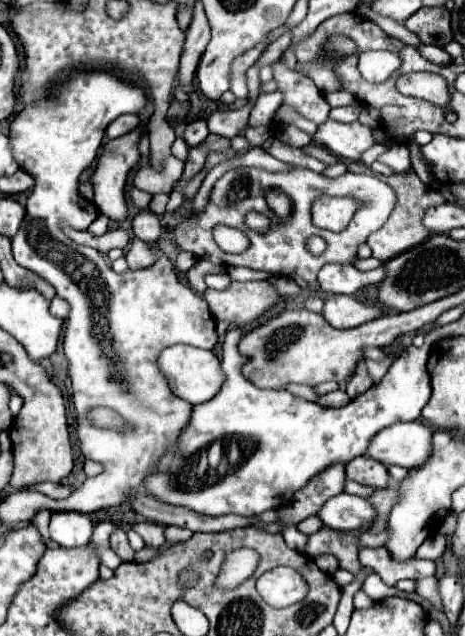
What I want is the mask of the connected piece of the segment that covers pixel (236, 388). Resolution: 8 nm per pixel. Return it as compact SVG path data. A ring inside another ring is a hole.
M234 326L234 328L230 328L226 332L224 352L222 352L224 384L222 384L220 392L212 400L208 400L204 404L196 404L192 408L192 416L190 416L188 424L184 426L184 432L180 432L176 444L172 448L168 448L168 452L164 452L164 458L160 458L150 468L150 472L146 474L142 486L144 486L146 494L154 496L158 502L172 504L172 506L186 506L186 508L190 508L194 512L208 514L208 516L224 516L224 514L260 516L262 512L270 510L270 508L278 508L278 504L282 500L290 500L296 490L300 490L312 476L316 476L318 472L322 472L330 464L336 464L336 462L346 464L352 458L362 456L366 452L366 446L368 446L370 438L378 430L382 430L386 426L392 426L396 422L418 420L422 408L430 400L430 376L426 372L428 350L424 350L424 348L408 346L392 362L386 376L380 382L376 382L368 392L356 396L344 408L326 408L324 410L314 402L294 398L286 390L260 390L252 382L248 382L240 374L240 368L242 368L242 364L246 360L244 356L238 354L238 348L236 348L240 338L242 338L242 330L238 326ZM224 438L238 442L240 458L228 462L226 474L220 474L220 484L204 486L204 490L196 490L196 492L178 492L176 484L170 482L170 478L174 478L180 472L180 468L186 464L186 460L192 454L196 454L202 448L206 448L208 444L212 444L216 440L224 440Z

